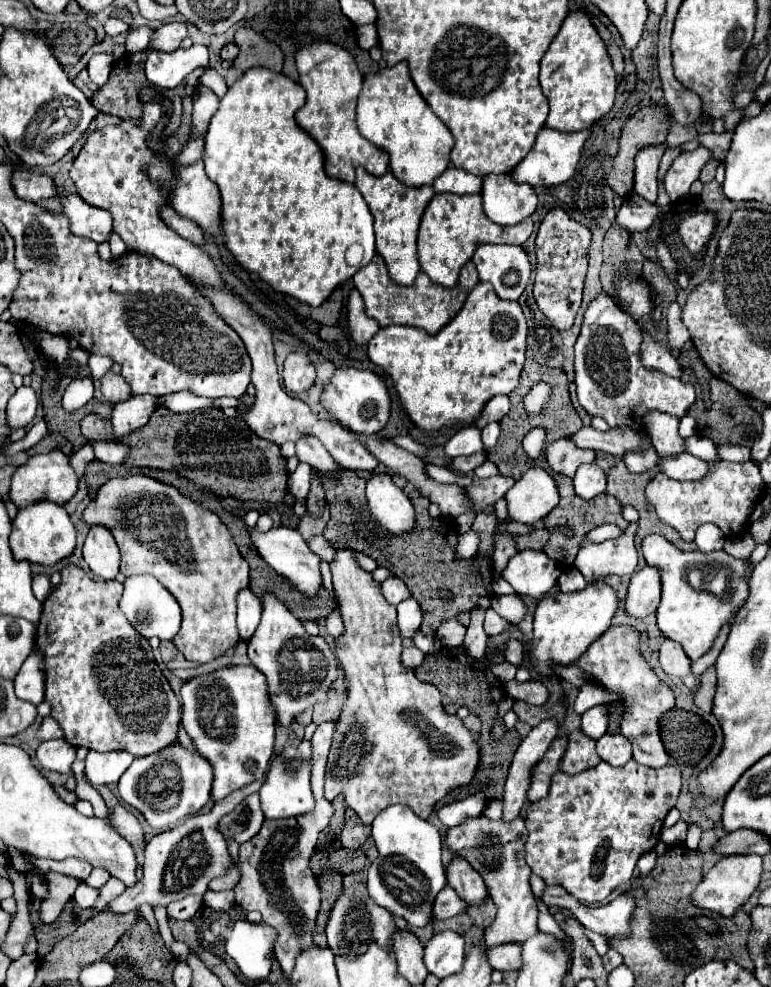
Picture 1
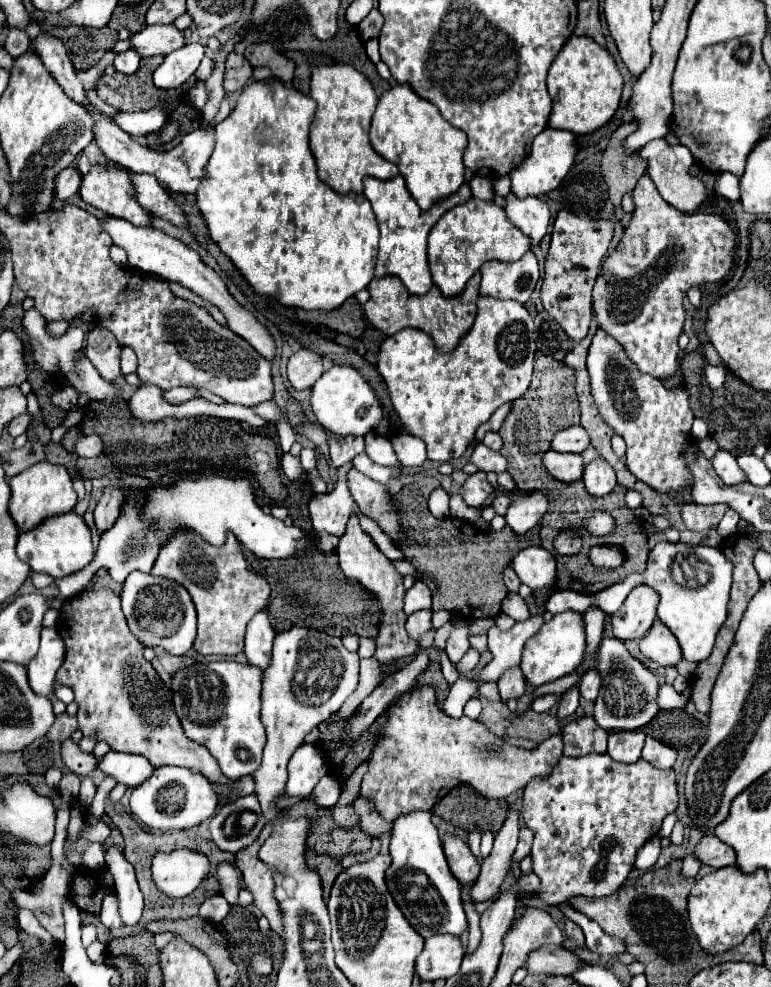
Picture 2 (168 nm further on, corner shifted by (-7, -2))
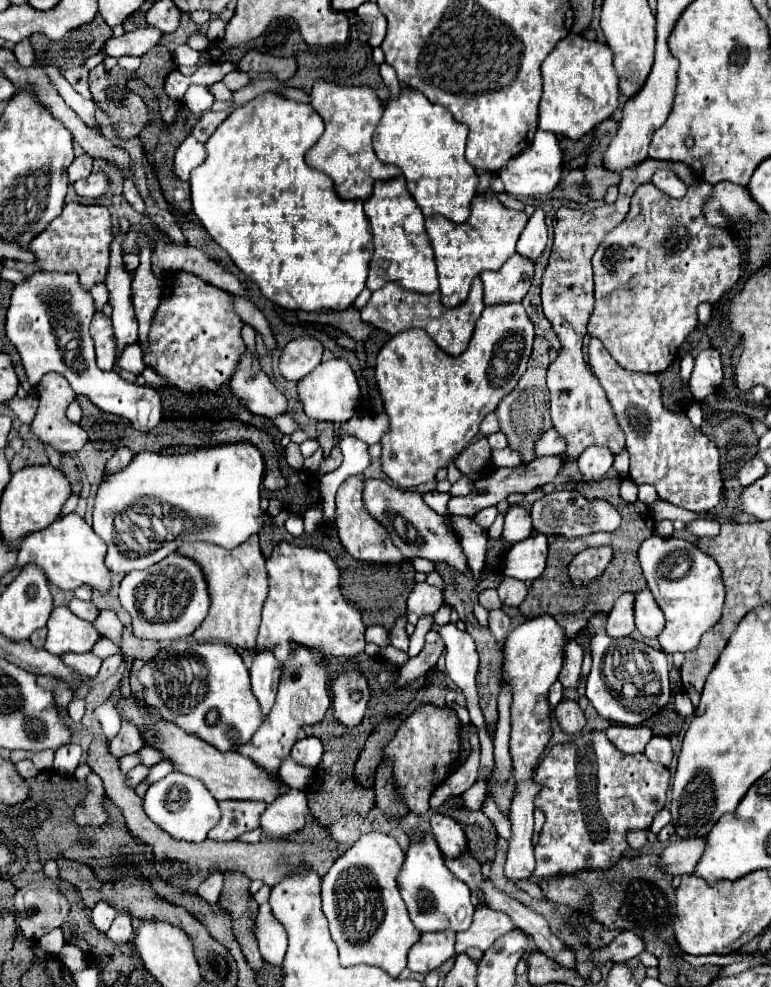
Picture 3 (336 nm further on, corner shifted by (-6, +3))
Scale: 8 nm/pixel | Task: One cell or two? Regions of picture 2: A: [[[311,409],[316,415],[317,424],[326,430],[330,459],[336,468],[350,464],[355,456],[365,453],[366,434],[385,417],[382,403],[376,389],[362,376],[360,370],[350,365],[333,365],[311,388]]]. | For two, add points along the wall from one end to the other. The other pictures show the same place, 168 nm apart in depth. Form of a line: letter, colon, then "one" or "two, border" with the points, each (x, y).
A: two, border (326, 432), (331, 430), (341, 435), (358, 434), (362, 437)

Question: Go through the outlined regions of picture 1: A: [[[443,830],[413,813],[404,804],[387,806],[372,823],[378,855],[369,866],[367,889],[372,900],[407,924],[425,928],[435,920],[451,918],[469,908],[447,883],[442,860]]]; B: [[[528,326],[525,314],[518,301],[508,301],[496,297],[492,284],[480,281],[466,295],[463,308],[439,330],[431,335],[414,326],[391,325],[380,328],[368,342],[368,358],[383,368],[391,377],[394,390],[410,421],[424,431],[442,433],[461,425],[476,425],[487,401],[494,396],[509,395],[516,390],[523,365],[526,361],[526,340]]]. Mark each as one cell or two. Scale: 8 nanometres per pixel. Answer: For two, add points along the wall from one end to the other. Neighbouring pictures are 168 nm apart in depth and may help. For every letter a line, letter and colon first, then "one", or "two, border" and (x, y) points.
A: two, border (447, 885), (436, 895), (433, 903), (433, 916), (436, 919)
B: one

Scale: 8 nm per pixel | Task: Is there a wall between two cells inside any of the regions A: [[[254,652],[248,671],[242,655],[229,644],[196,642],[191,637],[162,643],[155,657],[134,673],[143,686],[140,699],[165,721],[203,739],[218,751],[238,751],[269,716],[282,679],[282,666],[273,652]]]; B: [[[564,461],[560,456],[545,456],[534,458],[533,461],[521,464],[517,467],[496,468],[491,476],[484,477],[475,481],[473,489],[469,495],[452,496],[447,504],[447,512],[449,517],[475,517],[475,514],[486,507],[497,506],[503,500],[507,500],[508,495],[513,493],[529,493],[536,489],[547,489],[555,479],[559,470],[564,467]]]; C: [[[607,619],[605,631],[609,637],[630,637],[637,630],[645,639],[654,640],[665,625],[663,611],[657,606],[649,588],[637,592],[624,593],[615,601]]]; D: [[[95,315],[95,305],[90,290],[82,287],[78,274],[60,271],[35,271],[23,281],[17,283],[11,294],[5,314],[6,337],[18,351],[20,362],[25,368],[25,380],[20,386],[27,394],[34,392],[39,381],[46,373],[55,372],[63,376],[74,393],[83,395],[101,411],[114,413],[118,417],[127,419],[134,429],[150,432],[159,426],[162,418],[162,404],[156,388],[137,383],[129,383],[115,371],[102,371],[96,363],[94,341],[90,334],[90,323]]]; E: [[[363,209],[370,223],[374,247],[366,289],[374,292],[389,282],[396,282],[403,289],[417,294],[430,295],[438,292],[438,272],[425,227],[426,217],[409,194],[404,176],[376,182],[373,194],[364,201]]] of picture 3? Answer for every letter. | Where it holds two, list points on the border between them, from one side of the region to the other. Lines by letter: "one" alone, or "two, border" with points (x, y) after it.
A: two, border (250, 670), (250, 689), (258, 703), (263, 720)
B: one
C: two, border (634, 592), (632, 611), (634, 627), (636, 629)
D: one
E: one

